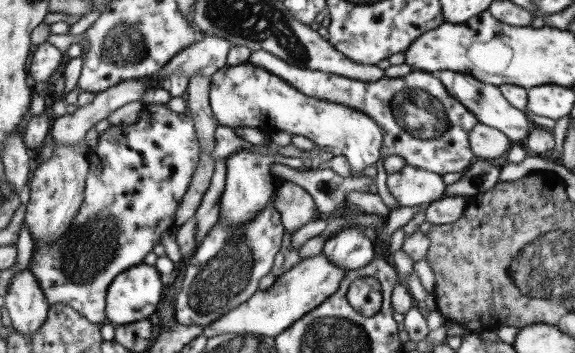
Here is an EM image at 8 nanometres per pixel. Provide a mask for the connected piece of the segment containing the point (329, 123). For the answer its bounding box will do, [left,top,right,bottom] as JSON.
[209,61,383,177]

